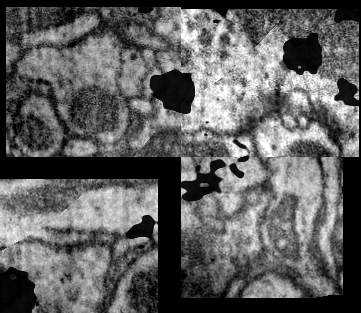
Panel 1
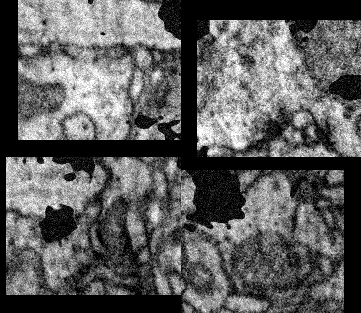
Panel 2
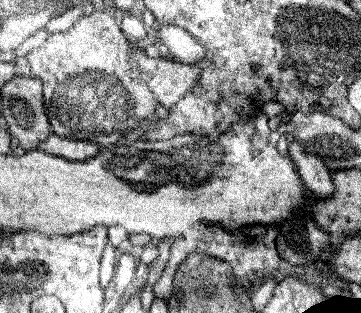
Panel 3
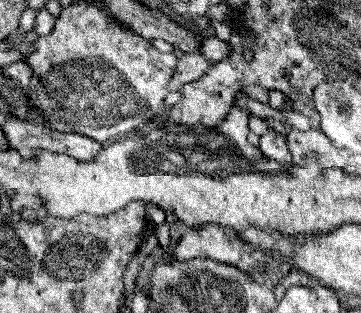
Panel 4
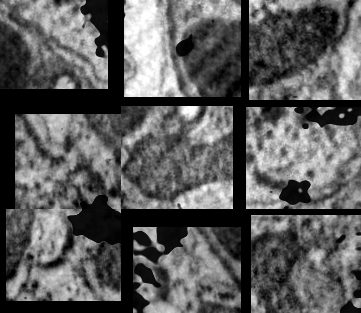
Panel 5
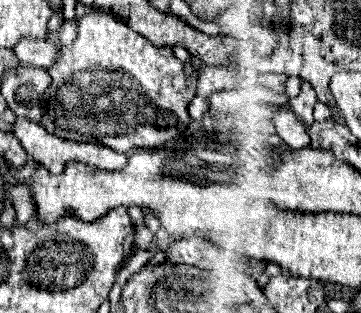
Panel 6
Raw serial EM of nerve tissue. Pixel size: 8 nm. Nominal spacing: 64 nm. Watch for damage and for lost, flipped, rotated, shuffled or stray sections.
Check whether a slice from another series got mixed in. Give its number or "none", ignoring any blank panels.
5

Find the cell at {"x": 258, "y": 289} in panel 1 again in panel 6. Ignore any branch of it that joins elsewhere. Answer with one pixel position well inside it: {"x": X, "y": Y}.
{"x": 296, "y": 298}

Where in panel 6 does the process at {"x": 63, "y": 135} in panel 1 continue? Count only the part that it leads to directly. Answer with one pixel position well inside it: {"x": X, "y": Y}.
{"x": 24, "y": 89}

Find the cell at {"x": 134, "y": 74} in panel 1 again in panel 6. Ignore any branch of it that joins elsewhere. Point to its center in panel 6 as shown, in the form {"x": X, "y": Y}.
{"x": 214, "y": 79}

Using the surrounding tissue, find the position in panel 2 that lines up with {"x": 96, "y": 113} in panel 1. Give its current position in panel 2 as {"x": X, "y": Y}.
{"x": 266, "y": 265}

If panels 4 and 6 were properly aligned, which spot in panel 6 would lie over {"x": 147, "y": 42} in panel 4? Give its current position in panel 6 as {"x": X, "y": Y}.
{"x": 166, "y": 51}

